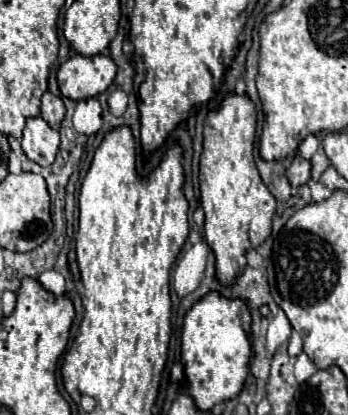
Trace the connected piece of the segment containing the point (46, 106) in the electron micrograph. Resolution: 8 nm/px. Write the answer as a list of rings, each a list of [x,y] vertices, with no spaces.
[[[44,92],[42,98],[40,98],[42,106],[40,106],[40,116],[54,128],[58,130],[60,128],[60,122],[64,120],[64,114],[66,114],[66,108],[64,108],[64,102],[60,96],[54,96],[50,92]]]

